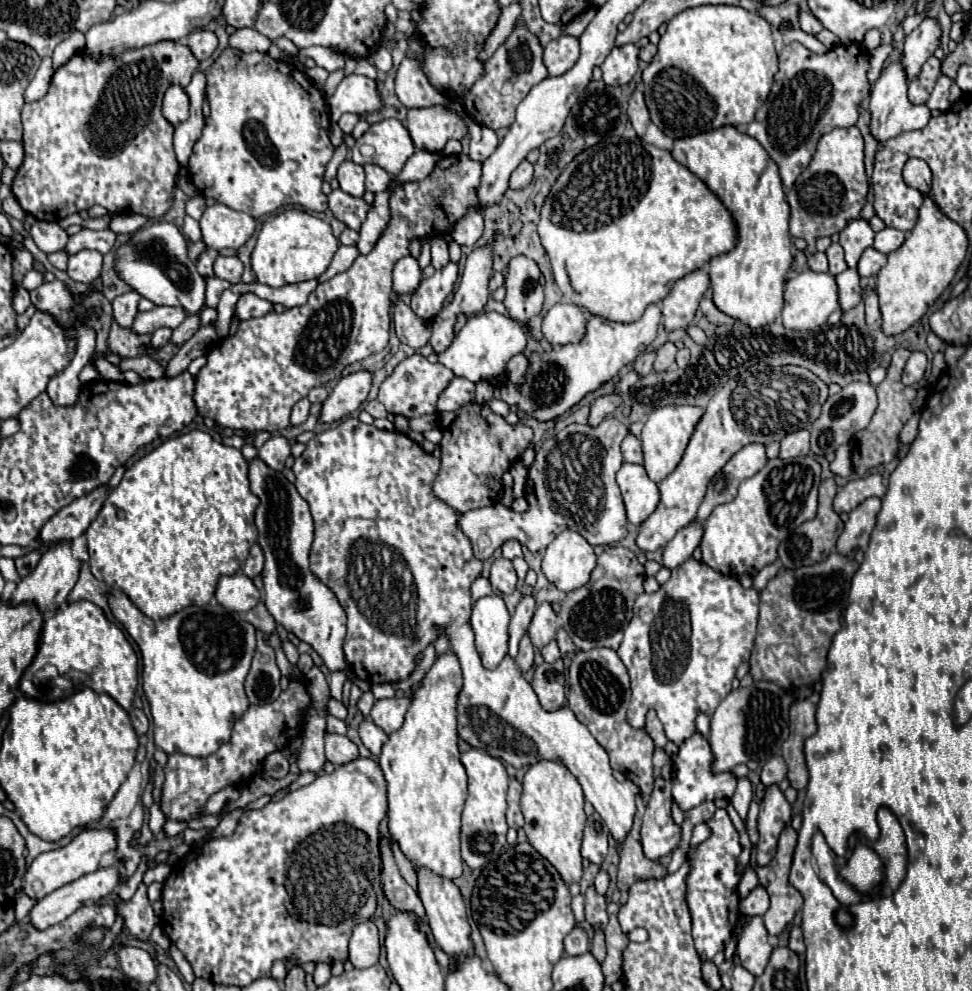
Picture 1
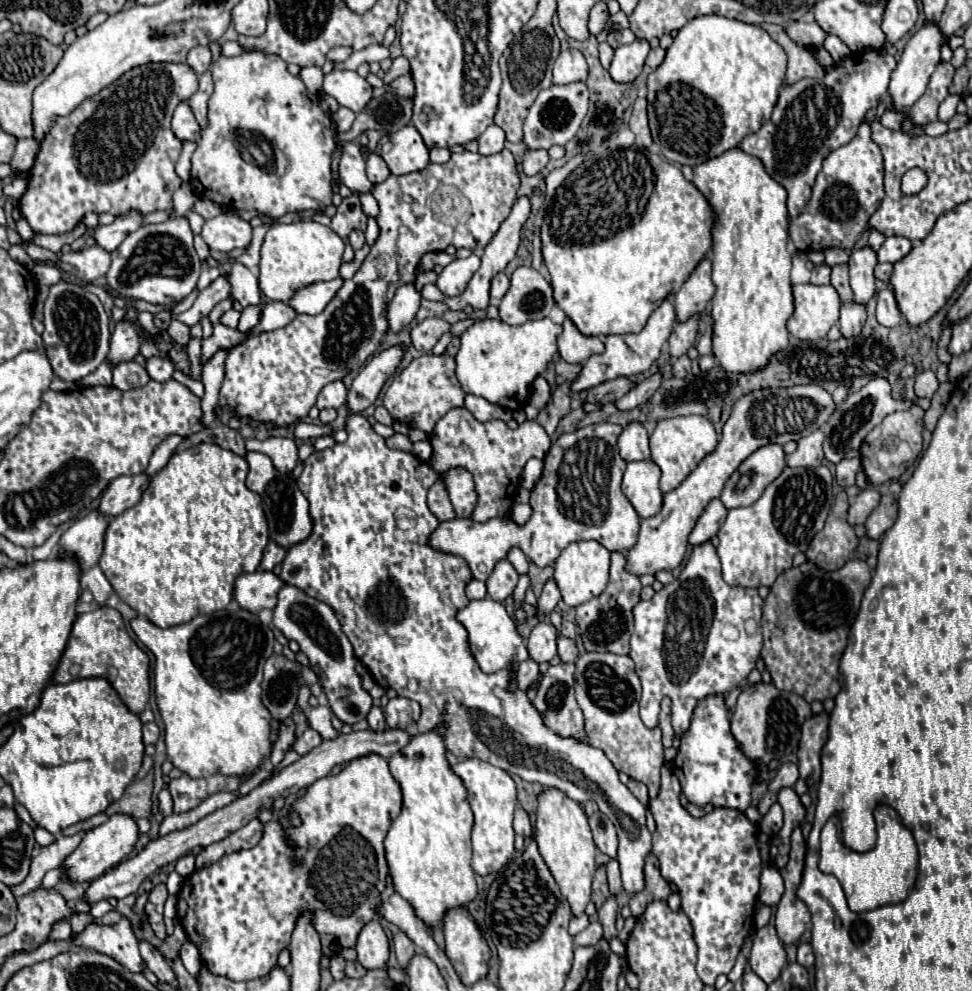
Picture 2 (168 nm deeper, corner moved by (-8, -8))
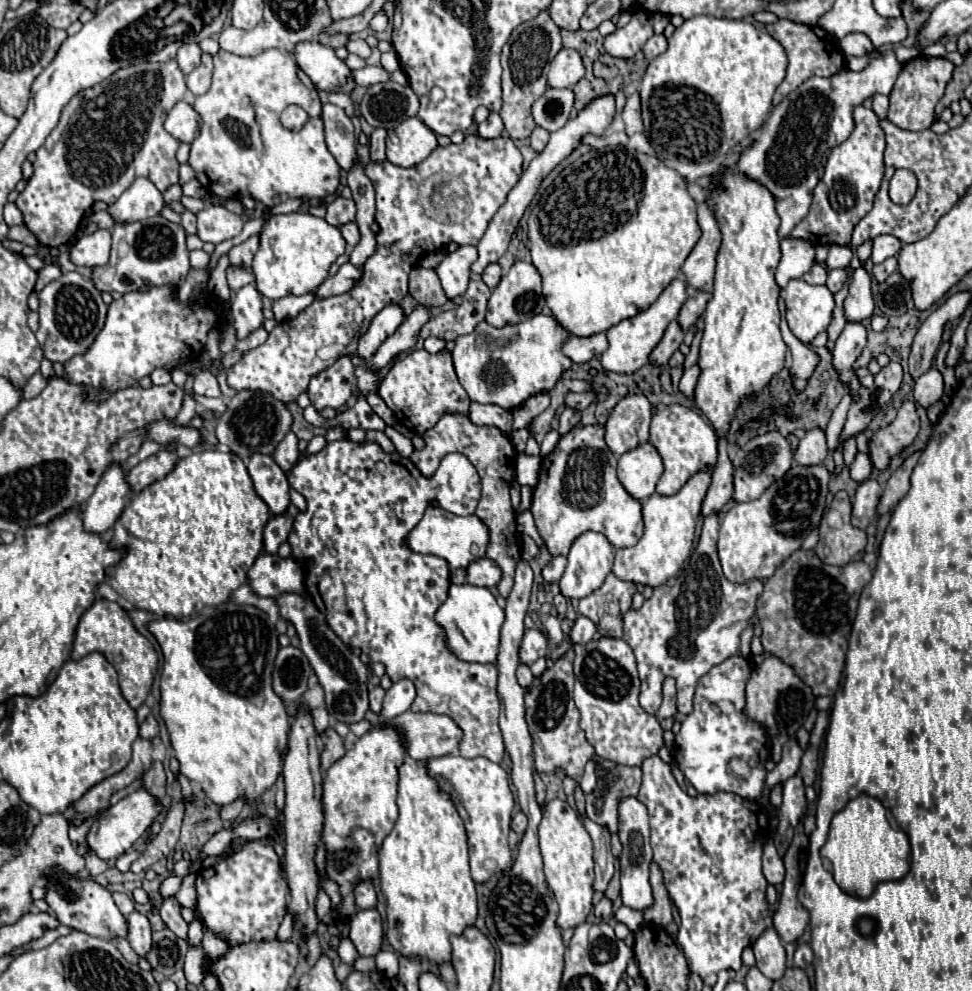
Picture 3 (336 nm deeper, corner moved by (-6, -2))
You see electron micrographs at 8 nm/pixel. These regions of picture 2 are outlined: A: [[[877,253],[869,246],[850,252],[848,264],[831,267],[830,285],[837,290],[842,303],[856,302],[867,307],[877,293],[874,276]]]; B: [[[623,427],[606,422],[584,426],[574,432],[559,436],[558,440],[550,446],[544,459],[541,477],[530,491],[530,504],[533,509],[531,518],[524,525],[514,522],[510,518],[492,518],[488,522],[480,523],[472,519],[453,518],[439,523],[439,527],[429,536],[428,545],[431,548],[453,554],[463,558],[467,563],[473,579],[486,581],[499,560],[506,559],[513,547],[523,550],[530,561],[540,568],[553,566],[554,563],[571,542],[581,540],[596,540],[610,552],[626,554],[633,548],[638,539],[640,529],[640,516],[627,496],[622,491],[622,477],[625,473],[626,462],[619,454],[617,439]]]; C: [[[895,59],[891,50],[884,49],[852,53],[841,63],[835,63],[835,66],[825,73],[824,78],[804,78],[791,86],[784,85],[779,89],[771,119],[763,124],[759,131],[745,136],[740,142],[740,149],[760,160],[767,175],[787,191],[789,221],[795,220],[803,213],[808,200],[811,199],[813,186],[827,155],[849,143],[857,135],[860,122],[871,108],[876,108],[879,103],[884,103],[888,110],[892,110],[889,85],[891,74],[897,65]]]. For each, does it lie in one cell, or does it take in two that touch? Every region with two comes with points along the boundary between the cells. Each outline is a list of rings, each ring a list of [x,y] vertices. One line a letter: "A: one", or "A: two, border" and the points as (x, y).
A: two, border (848, 264), (847, 273), (853, 300)
B: one
C: one

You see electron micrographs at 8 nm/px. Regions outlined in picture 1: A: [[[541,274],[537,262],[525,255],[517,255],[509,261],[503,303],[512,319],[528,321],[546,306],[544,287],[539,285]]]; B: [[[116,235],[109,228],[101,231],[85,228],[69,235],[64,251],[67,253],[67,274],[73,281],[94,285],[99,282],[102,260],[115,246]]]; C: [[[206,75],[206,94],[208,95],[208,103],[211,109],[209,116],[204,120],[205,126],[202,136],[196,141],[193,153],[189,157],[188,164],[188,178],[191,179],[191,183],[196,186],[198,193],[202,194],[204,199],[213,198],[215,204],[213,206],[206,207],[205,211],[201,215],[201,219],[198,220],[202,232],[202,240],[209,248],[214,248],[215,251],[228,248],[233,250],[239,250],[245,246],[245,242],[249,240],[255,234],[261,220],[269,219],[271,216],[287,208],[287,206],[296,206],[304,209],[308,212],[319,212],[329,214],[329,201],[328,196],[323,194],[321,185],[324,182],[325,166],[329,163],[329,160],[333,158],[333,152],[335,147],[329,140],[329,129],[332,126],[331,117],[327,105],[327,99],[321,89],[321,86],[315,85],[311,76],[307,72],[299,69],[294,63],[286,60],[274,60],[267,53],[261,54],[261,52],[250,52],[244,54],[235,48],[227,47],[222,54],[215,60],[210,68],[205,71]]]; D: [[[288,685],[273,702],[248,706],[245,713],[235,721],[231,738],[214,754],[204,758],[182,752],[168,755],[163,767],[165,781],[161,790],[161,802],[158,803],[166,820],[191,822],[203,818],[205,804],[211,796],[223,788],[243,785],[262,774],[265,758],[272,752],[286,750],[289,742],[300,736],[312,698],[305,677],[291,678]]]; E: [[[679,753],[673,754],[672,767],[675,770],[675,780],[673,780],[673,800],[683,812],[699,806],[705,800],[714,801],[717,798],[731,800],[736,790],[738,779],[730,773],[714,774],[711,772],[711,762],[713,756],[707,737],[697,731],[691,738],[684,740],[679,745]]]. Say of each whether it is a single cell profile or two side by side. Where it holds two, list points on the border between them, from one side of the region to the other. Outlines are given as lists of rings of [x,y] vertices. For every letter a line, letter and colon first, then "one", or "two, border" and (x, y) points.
A: one
B: two, border (103, 255), (94, 249), (81, 249), (69, 256)
C: two, border (216, 203), (224, 203), (233, 209), (244, 211), (252, 215), (259, 222)
D: one
E: one

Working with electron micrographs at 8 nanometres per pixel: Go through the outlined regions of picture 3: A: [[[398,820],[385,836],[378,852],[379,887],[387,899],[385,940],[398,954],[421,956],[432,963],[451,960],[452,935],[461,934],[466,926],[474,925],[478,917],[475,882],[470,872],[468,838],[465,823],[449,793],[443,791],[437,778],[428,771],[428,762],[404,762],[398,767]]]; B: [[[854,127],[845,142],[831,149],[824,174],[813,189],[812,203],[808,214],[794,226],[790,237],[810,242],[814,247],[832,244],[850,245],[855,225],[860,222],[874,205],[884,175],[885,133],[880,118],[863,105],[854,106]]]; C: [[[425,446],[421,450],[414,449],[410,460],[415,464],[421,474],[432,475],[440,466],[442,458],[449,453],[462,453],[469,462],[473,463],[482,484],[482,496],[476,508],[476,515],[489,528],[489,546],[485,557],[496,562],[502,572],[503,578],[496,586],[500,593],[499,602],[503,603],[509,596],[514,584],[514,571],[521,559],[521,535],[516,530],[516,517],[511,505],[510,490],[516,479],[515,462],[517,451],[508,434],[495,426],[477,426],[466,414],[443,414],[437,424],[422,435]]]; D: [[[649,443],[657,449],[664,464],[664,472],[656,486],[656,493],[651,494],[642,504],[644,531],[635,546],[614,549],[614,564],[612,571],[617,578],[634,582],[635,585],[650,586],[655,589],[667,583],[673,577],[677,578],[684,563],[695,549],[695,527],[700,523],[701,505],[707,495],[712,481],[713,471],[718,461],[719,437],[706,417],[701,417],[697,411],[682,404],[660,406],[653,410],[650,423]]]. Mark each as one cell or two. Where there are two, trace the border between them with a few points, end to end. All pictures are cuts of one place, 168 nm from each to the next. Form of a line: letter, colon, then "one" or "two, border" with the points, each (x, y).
A: one
B: one
C: one
D: two, border (714, 465), (704, 465), (695, 471), (674, 493), (656, 493)

